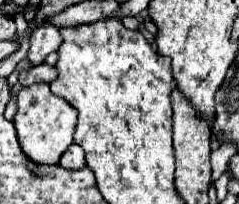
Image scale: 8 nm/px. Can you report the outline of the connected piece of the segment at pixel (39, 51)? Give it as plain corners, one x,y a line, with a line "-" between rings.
43,24
43,26
37,26
33,32
31,32
31,48
29,48
29,54
27,58
31,60
33,66
37,64
43,64
45,56
55,52
61,44
61,34
59,34
59,28
53,26
53,24

